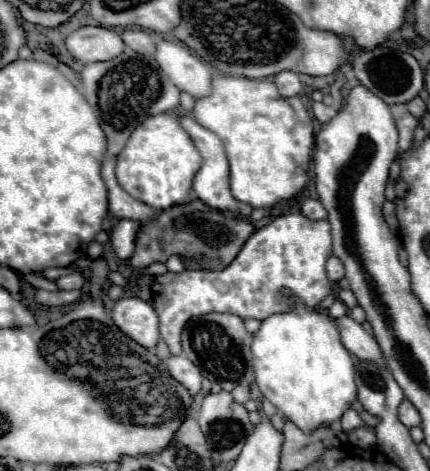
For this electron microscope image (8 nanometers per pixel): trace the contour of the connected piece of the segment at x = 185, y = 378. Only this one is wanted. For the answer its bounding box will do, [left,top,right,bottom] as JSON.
[167,355,201,397]

